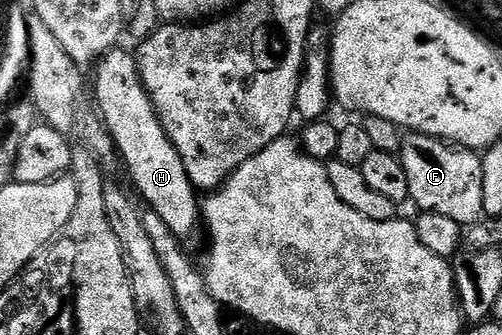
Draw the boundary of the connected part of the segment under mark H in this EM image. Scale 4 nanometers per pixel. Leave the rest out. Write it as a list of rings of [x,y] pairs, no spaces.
[[[113,48],[95,63],[96,70],[96,96],[94,102],[98,107],[100,118],[103,119],[107,127],[109,136],[113,138],[116,145],[117,155],[124,160],[124,166],[128,169],[128,174],[132,177],[132,182],[136,185],[138,193],[144,197],[143,205],[149,210],[158,212],[162,216],[162,221],[174,232],[176,239],[188,244],[196,234],[196,229],[202,226],[202,202],[198,197],[198,191],[193,186],[190,176],[186,172],[186,164],[182,164],[182,156],[178,156],[178,148],[166,136],[166,128],[162,128],[162,120],[146,92],[146,88],[140,79],[140,64],[135,53],[127,54],[121,48]]]

